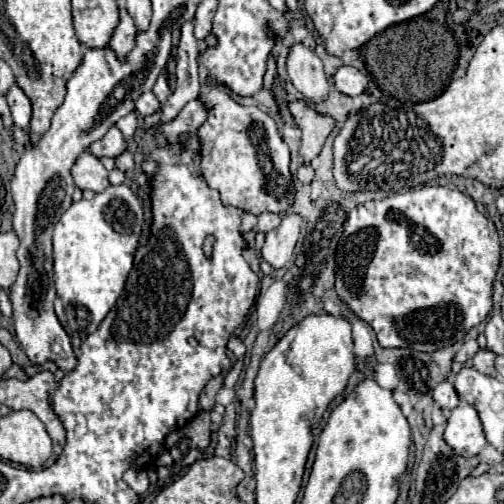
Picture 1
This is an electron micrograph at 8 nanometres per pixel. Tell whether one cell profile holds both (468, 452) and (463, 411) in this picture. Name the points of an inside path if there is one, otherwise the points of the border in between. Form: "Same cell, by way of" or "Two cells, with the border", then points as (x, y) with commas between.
Same cell, by way of (477, 439)

